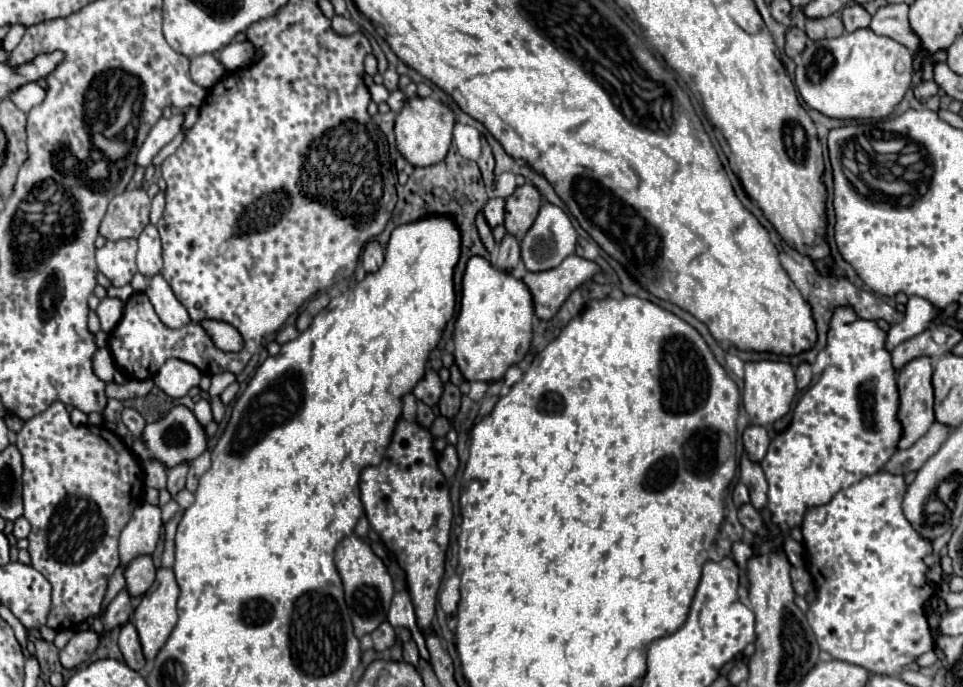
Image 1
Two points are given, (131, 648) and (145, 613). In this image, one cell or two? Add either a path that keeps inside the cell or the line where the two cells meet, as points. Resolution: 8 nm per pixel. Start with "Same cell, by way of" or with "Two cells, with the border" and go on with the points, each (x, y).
Two cells, with the border (132, 623), (136, 627), (136, 630), (138, 631), (139, 641), (142, 643), (142, 650), (144, 656), (146, 657), (146, 660), (149, 663)

